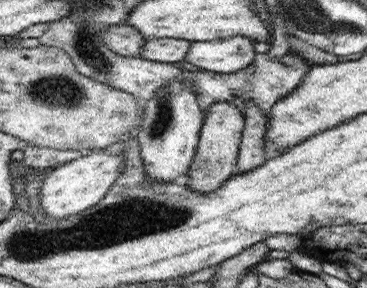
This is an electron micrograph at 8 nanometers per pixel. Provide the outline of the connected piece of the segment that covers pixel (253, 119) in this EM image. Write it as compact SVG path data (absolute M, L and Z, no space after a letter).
M245 103L245 126L242 129L237 164L233 170L234 176L251 172L259 168L265 161L265 132L267 120L261 108L254 103Z

